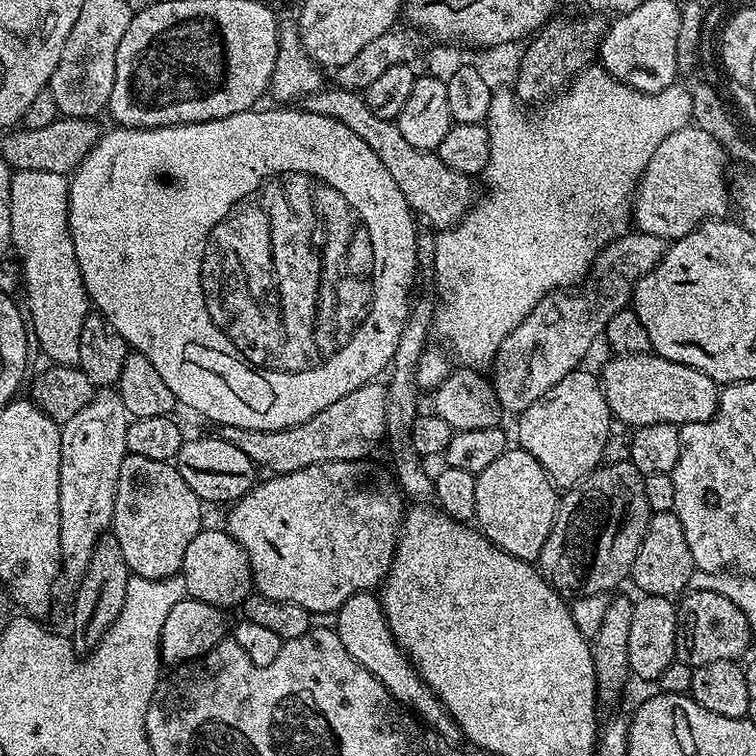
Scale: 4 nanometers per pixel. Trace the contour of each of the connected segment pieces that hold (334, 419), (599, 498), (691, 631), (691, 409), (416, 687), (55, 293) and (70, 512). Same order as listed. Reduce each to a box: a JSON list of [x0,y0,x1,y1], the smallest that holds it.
[[218,383,387,474],[538,460,650,598],[676,590,754,670],[599,351,722,429],[335,592,454,737],[10,170,91,367],[60,389,130,582]]

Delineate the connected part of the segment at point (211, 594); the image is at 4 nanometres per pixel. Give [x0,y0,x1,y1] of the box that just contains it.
[182,527,254,610]

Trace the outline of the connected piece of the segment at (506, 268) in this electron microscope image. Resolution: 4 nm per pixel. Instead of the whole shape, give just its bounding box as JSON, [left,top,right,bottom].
[432,66,692,370]

